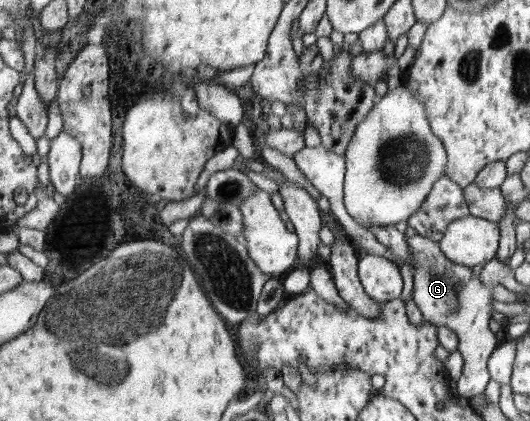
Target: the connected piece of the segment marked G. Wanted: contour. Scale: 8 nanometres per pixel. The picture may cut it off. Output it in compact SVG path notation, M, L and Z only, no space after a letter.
M414 235L408 237L408 252L412 258L413 299L423 315L423 321L437 327L445 327L457 333L457 350L464 357L464 366L457 379L457 392L470 400L484 393L491 378L487 371L488 359L497 348L497 338L490 329L492 303L491 289L480 285L479 276L474 277L470 267L451 263L439 249L439 243Z

